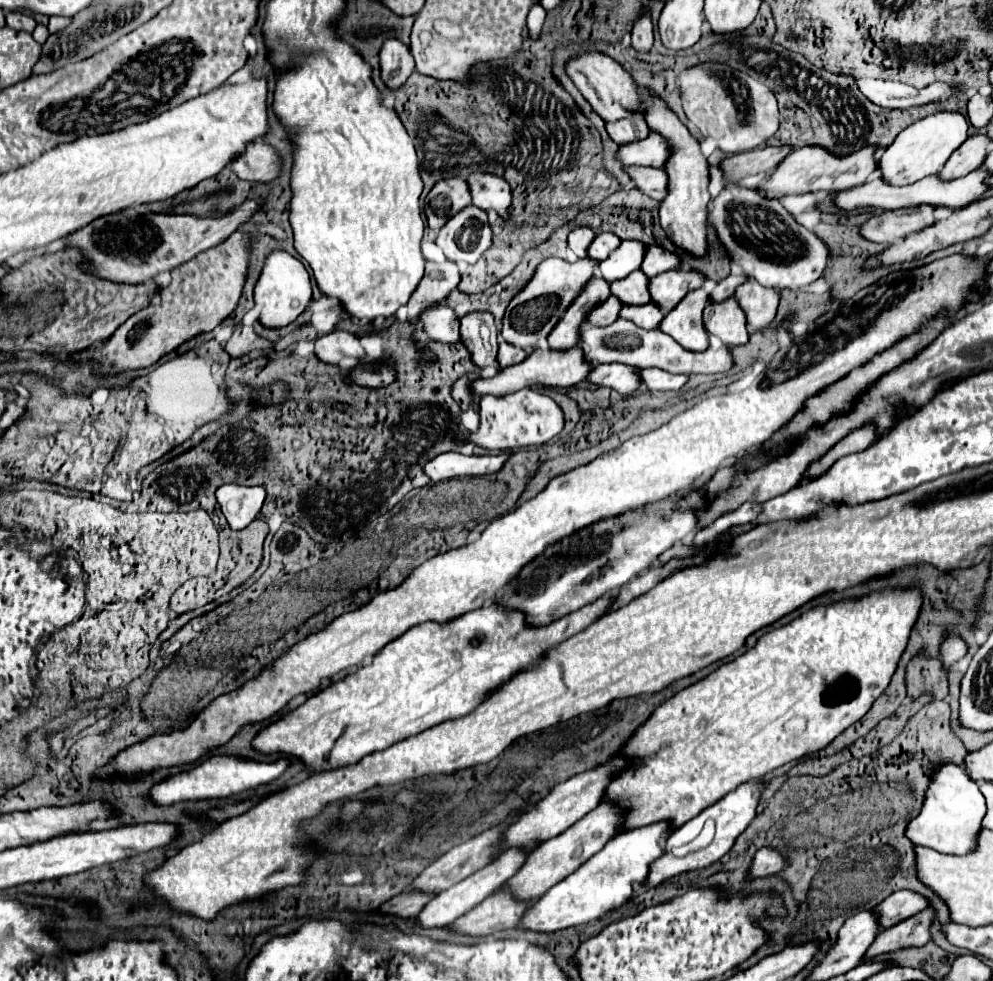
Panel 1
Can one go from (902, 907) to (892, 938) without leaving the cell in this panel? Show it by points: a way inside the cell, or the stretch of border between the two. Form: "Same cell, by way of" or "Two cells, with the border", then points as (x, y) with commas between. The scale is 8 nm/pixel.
Two cells, with the border (881, 930), (887, 930), (892, 926), (896, 926), (896, 924), (903, 922), (906, 918), (921, 912)

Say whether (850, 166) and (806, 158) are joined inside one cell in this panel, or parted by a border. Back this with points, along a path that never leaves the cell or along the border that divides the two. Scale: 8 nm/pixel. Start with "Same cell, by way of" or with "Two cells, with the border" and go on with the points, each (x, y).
Same cell, by way of (828, 167)

